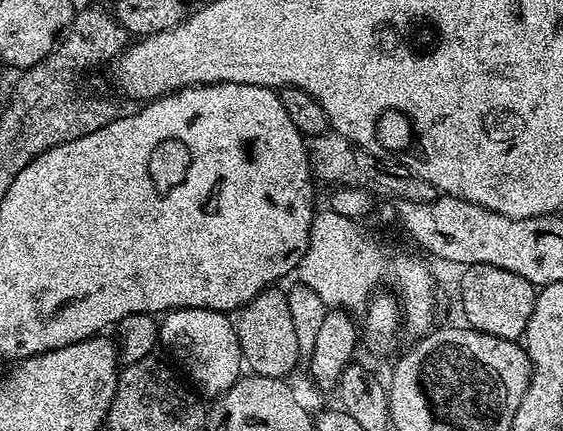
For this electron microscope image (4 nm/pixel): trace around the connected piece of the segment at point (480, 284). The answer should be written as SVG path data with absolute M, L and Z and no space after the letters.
M477 264L468 266L459 278L459 302L463 305L462 321L472 330L480 330L489 336L504 338L510 342L522 339L525 328L529 324L529 316L533 316L533 304L537 287L529 280L517 276L517 272L505 272L505 268L497 268L493 264Z

